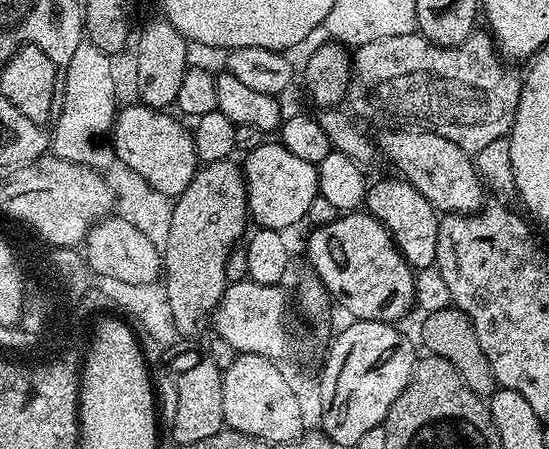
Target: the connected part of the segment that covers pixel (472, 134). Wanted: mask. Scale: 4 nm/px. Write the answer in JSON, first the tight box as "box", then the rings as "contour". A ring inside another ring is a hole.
{"box":[347,31,522,155],"contour":[[[414,31],[407,35],[391,35],[391,39],[383,39],[375,43],[363,43],[352,50],[351,60],[353,62],[353,78],[349,80],[349,91],[347,94],[347,109],[354,118],[365,121],[387,121],[383,123],[409,123],[414,121],[414,126],[422,130],[438,133],[445,139],[449,139],[456,146],[461,147],[465,153],[476,155],[482,151],[487,144],[504,138],[513,128],[513,120],[517,114],[517,104],[521,98],[522,78],[516,73],[516,68],[510,67],[503,60],[492,36],[485,31],[474,31],[461,45],[448,49],[442,45],[431,43],[426,37]]]}

